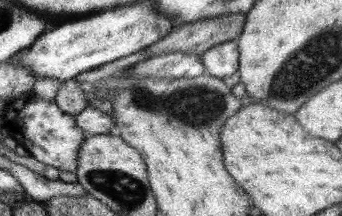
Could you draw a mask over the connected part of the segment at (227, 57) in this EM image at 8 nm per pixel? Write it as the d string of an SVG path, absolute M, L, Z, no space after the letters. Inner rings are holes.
M227 41L223 44L213 46L200 55L205 66L205 74L219 81L224 77L235 75L239 67L239 52L237 41Z

